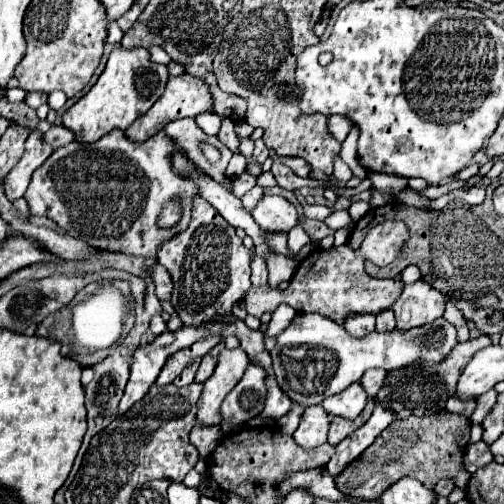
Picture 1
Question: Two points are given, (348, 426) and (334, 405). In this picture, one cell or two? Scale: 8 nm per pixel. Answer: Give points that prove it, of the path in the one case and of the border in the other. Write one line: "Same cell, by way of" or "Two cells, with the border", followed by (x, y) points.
Two cells, with the border (331, 416), (353, 421), (362, 413), (369, 398)

